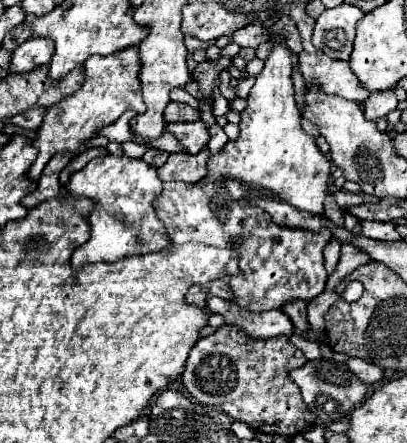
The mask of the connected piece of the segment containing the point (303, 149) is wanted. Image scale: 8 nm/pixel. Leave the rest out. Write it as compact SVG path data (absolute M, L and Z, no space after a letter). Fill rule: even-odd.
M272 39L270 55L264 61L264 69L256 75L256 83L248 95L248 107L242 111L240 121L240 137L236 141L226 143L224 151L218 155L210 155L208 161L208 177L204 177L198 183L164 183L164 189L160 197L156 199L156 215L166 225L170 241L174 245L180 245L180 241L240 241L238 249L242 251L240 257L240 275L230 277L230 287L234 293L234 303L238 303L244 309L254 312L264 312L270 309L278 309L294 299L314 299L318 293L324 291L328 271L324 269L324 257L322 251L330 241L330 231L322 229L320 233L304 231L304 229L290 229L280 227L270 221L270 217L258 209L256 205L248 203L248 197L270 197L274 201L290 203L298 209L306 209L310 213L322 215L324 213L324 197L328 195L328 177L330 177L330 161L328 157L318 149L316 139L308 135L300 125L300 109L294 99L294 85L292 85L292 51L282 45L280 41ZM244 183L264 187L270 193L262 191L248 191Z

